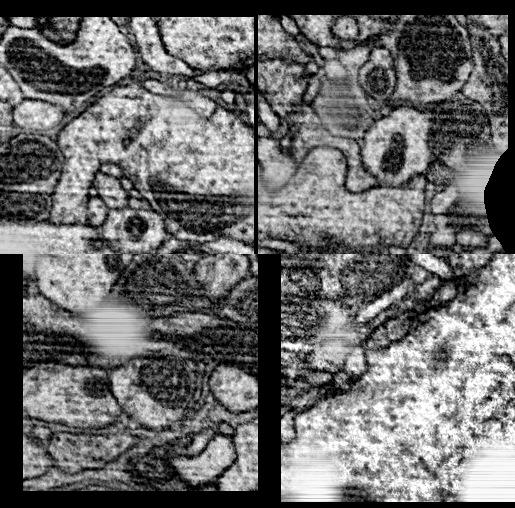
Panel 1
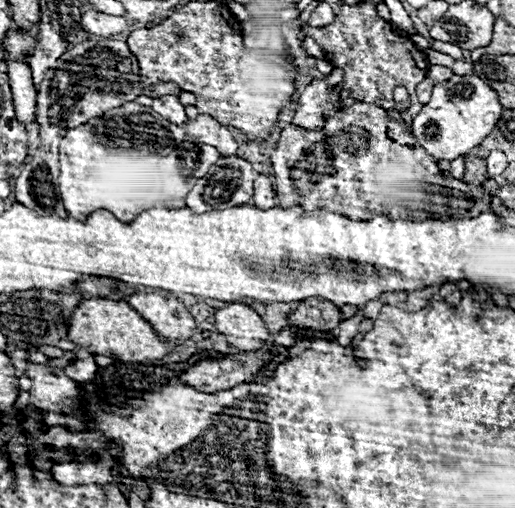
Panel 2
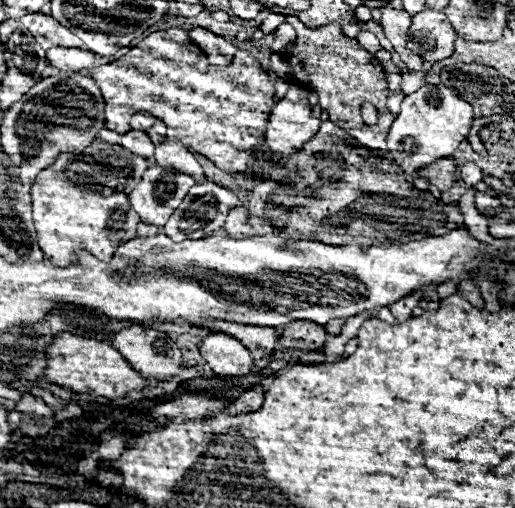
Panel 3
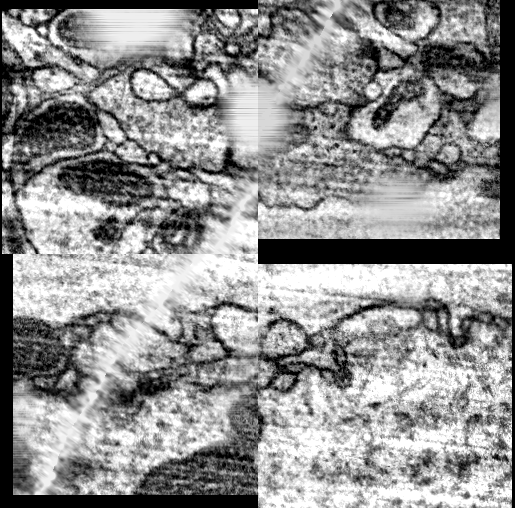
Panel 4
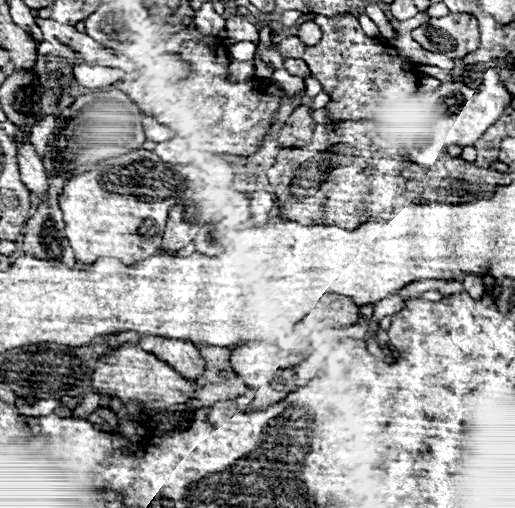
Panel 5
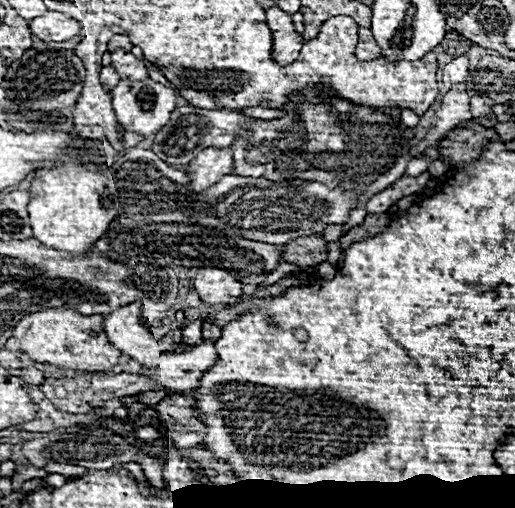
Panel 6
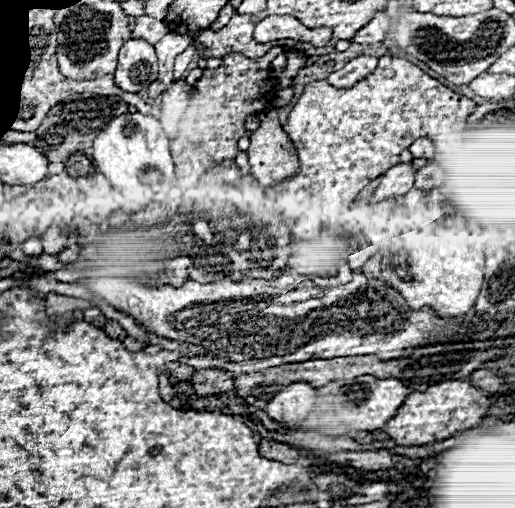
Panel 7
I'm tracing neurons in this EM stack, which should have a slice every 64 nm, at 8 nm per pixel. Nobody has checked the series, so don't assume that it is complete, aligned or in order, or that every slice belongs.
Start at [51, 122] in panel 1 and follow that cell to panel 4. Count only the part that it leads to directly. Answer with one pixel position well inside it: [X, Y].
[48, 79]

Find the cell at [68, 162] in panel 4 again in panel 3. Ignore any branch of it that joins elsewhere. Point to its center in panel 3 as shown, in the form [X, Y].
[81, 202]

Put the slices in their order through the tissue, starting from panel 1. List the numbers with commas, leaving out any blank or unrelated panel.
1, 6, 7, 3, 2, 5, 4

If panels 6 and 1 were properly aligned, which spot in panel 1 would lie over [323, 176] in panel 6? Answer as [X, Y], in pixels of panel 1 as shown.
[339, 286]

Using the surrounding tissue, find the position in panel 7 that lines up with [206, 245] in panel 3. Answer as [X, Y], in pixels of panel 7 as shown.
[313, 291]

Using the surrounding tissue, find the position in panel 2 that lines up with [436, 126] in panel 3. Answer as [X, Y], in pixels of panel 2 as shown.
[468, 114]

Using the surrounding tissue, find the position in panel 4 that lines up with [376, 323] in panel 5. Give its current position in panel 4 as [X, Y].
[333, 350]

